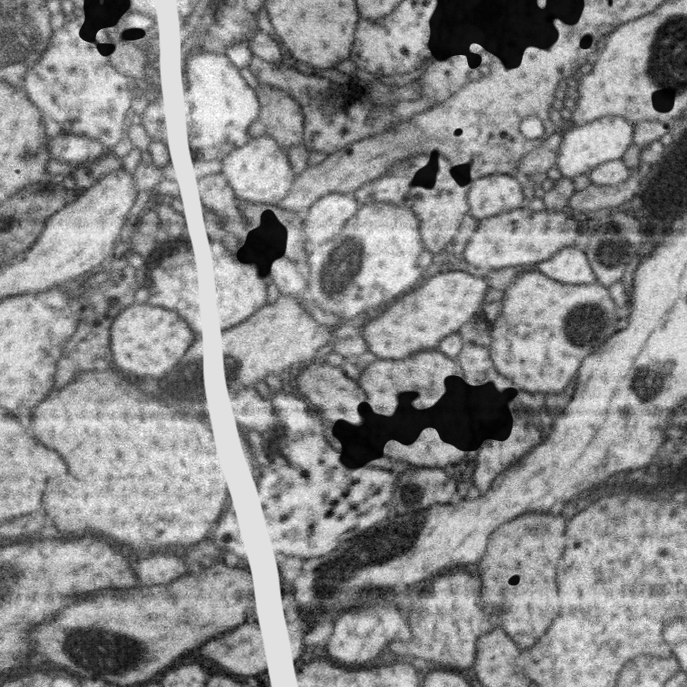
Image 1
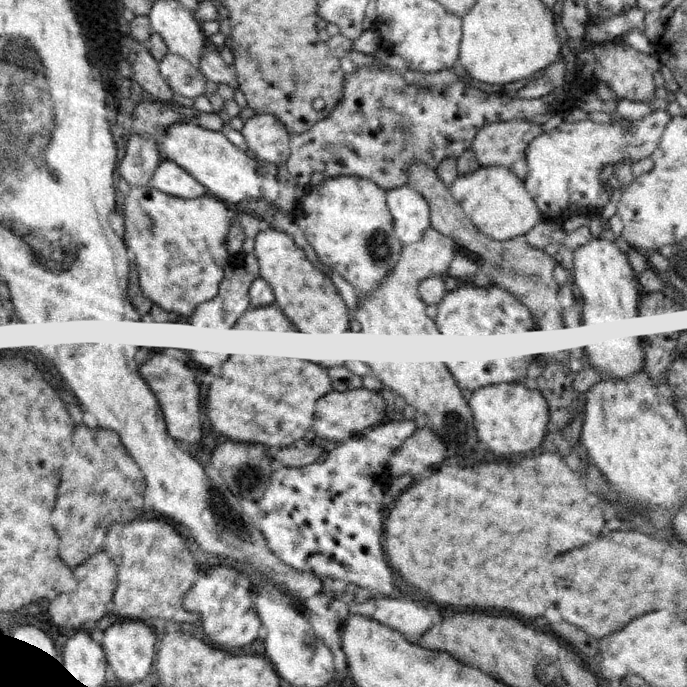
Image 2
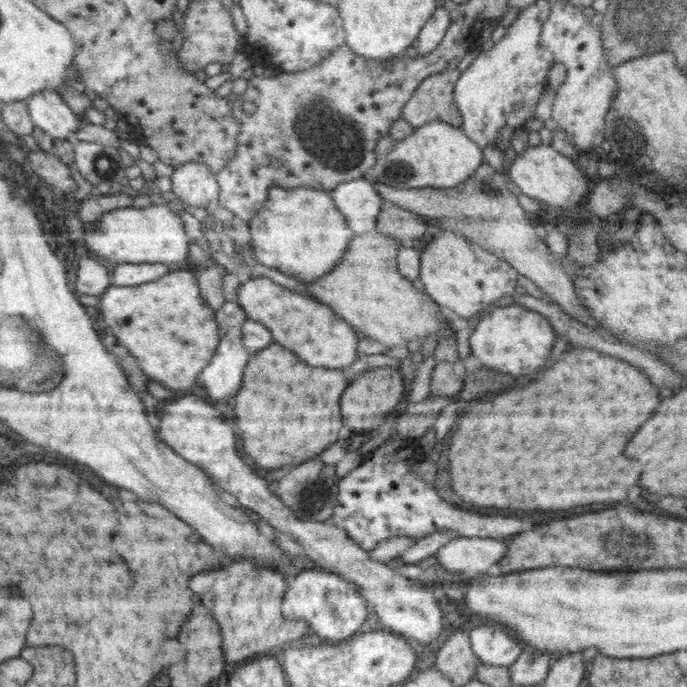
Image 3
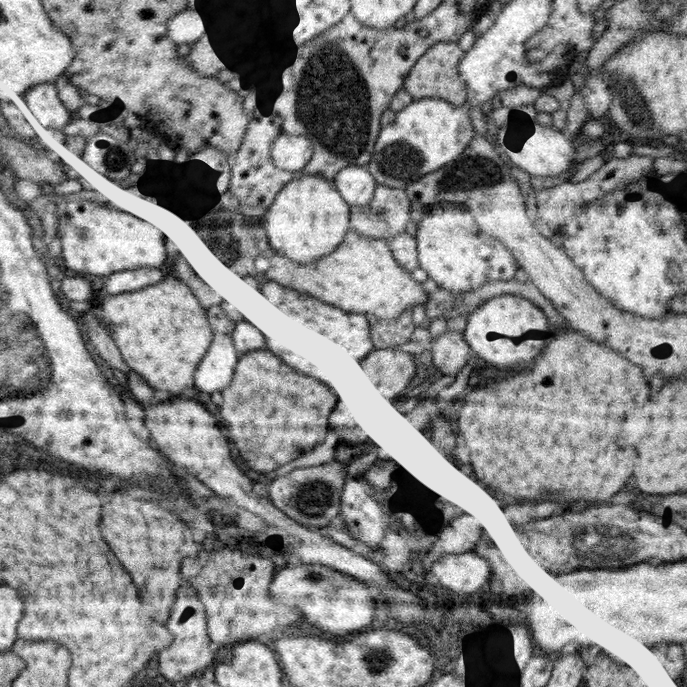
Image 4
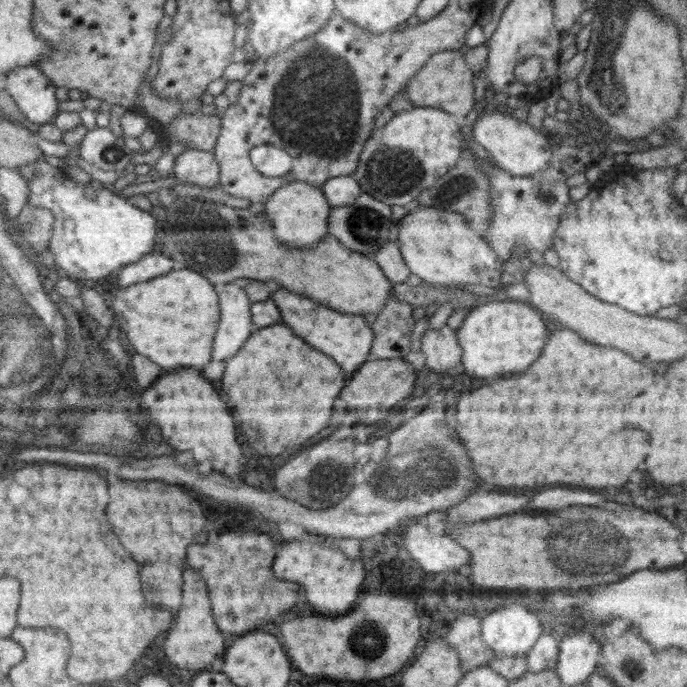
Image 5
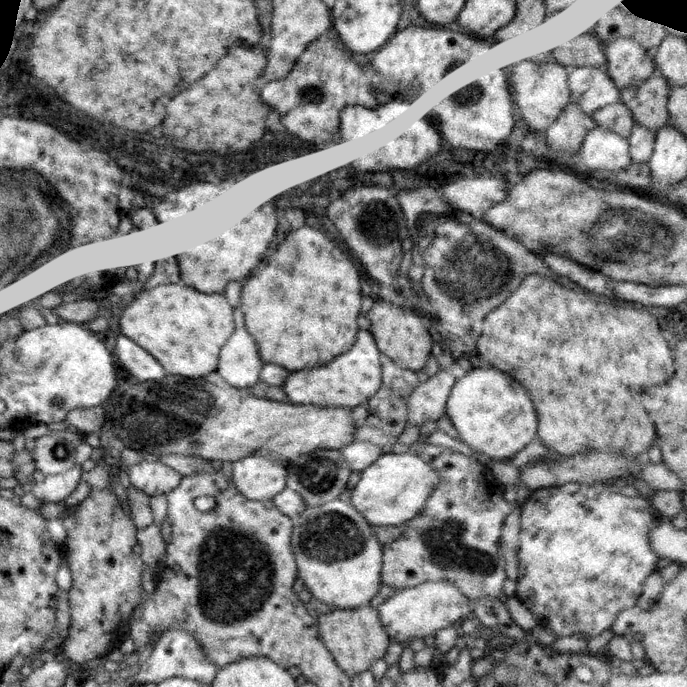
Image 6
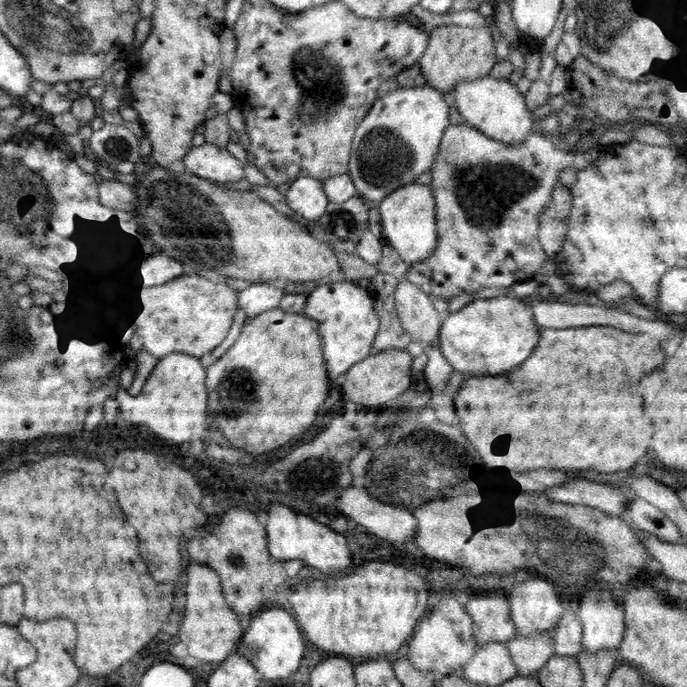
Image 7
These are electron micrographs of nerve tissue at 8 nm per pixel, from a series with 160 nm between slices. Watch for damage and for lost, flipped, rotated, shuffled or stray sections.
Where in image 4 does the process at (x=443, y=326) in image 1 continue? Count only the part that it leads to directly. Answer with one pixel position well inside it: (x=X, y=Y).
(x=326, y=328)

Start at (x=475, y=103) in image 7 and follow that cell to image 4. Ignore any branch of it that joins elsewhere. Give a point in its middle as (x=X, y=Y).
(x=544, y=152)

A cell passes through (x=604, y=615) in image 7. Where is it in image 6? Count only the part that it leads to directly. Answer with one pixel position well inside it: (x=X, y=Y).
(x=670, y=162)

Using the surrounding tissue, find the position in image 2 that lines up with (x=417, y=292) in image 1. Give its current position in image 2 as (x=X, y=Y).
(x=304, y=260)

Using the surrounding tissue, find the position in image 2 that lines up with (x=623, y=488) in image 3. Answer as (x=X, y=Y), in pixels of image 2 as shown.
(x=544, y=598)

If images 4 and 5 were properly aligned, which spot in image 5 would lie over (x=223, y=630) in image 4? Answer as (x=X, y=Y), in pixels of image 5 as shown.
(x=231, y=628)

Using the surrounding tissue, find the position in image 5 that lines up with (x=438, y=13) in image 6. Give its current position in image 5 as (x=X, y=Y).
(x=328, y=682)

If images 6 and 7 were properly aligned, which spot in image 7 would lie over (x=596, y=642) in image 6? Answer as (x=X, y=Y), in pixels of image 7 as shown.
(x=679, y=158)

